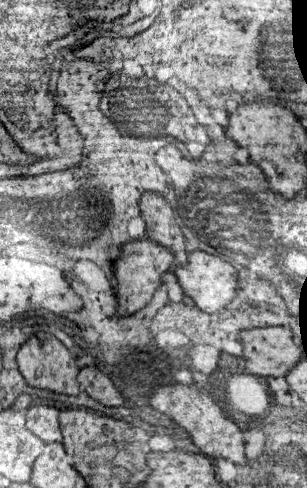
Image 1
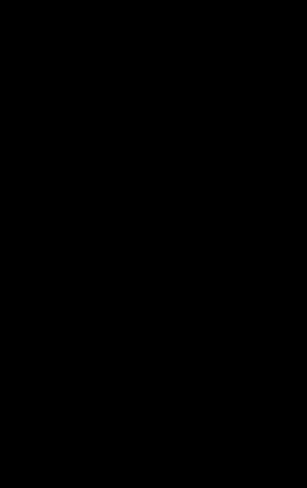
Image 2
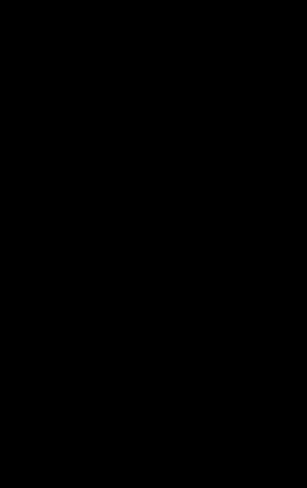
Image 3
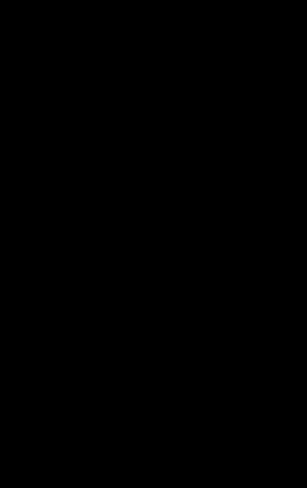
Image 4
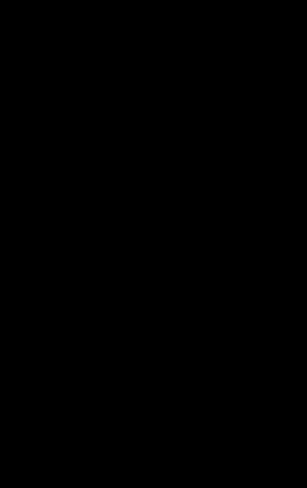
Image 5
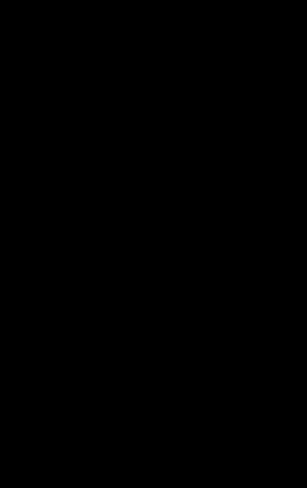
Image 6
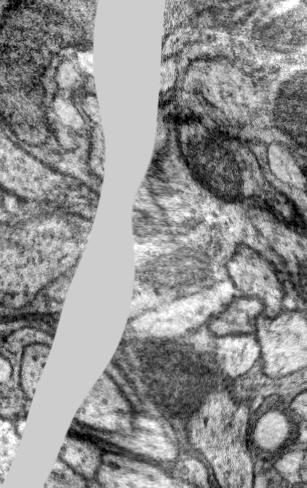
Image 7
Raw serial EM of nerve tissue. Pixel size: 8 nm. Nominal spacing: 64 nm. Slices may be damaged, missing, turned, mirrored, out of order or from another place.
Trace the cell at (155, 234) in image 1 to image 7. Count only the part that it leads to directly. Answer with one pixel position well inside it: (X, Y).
(252, 275)

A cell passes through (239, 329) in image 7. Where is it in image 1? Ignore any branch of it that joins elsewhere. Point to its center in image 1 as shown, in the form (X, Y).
(138, 272)

